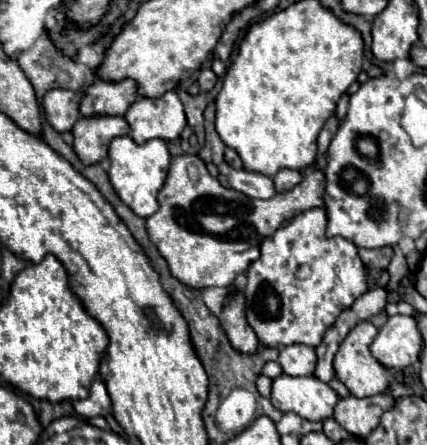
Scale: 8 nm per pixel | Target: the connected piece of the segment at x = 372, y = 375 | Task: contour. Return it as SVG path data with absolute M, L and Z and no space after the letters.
M361 321L359 325L355 325L349 335L341 341L335 359L333 359L333 369L335 369L335 377L351 391L351 395L355 397L369 397L369 395L377 395L377 393L385 393L387 385L389 385L389 377L397 377L403 379L401 375L391 373L389 369L385 369L383 365L379 365L369 351L371 341L375 339L377 329L369 323L369 321Z

